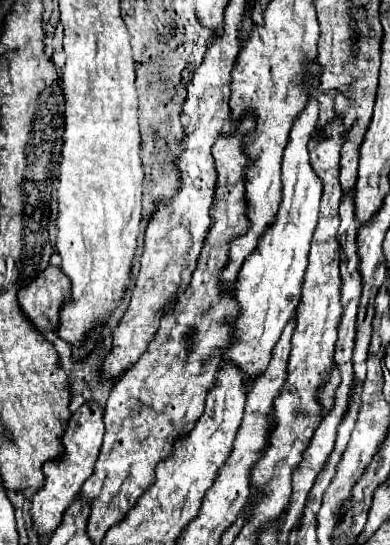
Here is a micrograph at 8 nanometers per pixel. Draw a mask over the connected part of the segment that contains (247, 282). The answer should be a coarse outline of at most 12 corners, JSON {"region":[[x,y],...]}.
{"region":[[311,102],[283,154],[283,198],[239,270],[223,354],[263,374],[299,306],[321,182]]}

